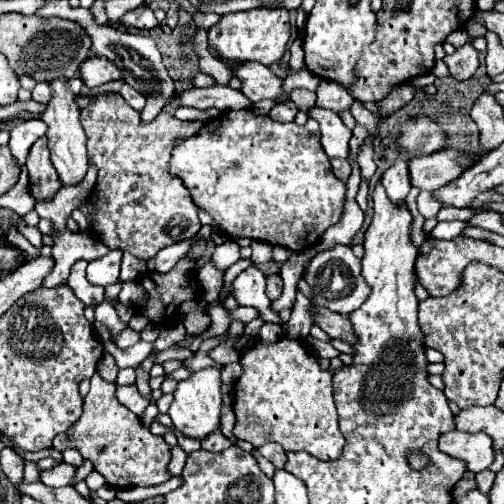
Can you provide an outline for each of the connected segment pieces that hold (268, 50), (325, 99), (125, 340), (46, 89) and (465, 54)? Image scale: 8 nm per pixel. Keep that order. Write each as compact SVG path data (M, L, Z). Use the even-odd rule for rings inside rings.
M259 7L239 13L227 13L209 29L209 43L219 51L223 59L231 61L259 61L271 65L285 53L291 35L289 13L283 7Z
M321 79L319 87L317 87L317 105L319 107L325 107L325 109L339 113L343 109L349 109L351 101L353 101L353 97L339 83Z
M125 329L119 337L117 337L117 341L115 341L115 345L117 347L121 347L121 349L127 349L127 347L131 347L131 345L135 345L139 341L139 333L137 331L133 331L133 329Z
M37 83L33 89L33 101L39 103L49 103L49 99L53 97L53 89L49 83Z
M465 43L463 47L459 47L453 55L447 55L445 59L445 65L449 67L451 75L459 81L467 81L473 77L473 73L477 71L479 67L479 61L477 61L477 51Z

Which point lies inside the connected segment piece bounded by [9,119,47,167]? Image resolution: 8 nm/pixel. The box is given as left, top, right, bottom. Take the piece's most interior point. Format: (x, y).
(23, 135)

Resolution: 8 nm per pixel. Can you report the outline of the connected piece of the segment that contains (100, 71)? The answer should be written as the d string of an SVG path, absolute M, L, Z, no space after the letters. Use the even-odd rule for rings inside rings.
M87 57L85 63L81 63L79 75L83 85L89 89L95 89L113 79L121 79L121 71L103 57Z

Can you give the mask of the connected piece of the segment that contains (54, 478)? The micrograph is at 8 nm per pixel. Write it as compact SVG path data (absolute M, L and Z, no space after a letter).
M59 463L55 469L41 471L41 481L49 487L65 487L73 481L75 473L77 473L77 467L73 467L69 463Z

